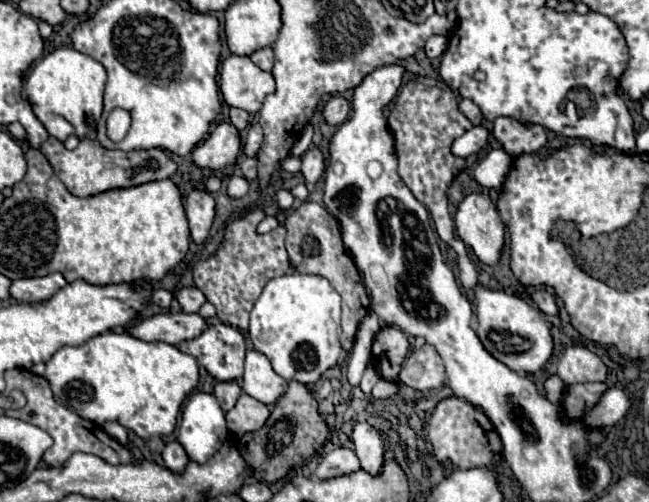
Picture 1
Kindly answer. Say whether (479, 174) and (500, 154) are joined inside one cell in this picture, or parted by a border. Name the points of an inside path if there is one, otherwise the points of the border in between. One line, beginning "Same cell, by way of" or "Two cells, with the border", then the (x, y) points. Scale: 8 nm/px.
Same cell, by way of (496, 168)

